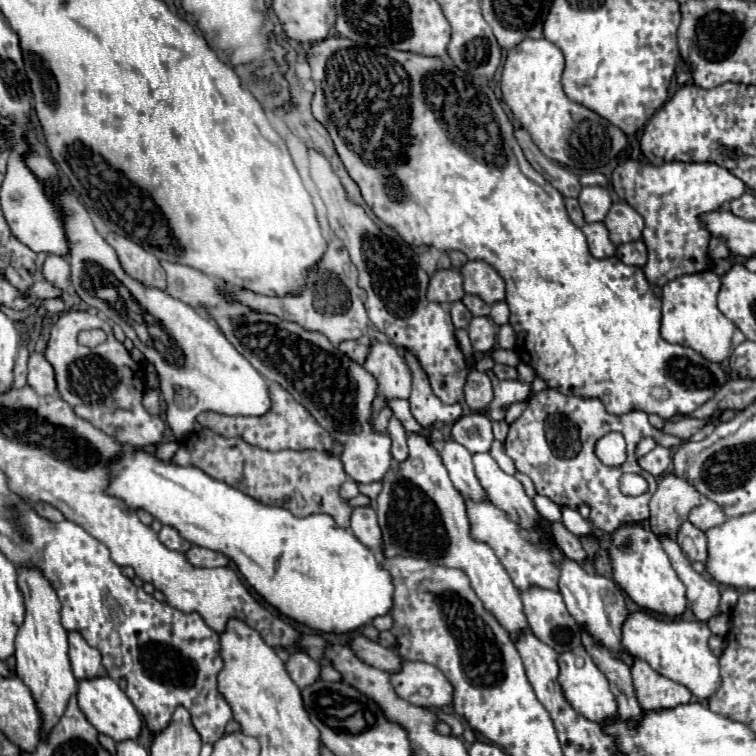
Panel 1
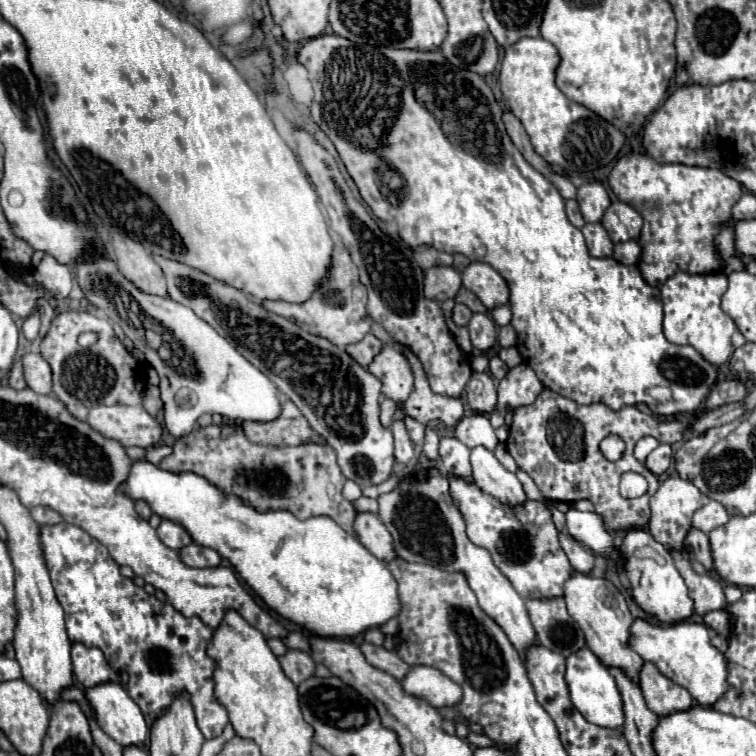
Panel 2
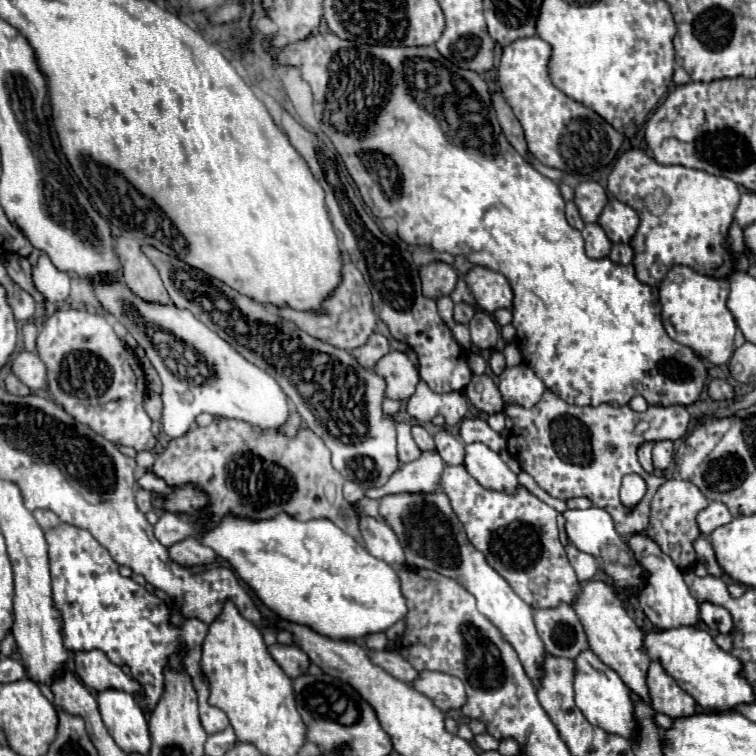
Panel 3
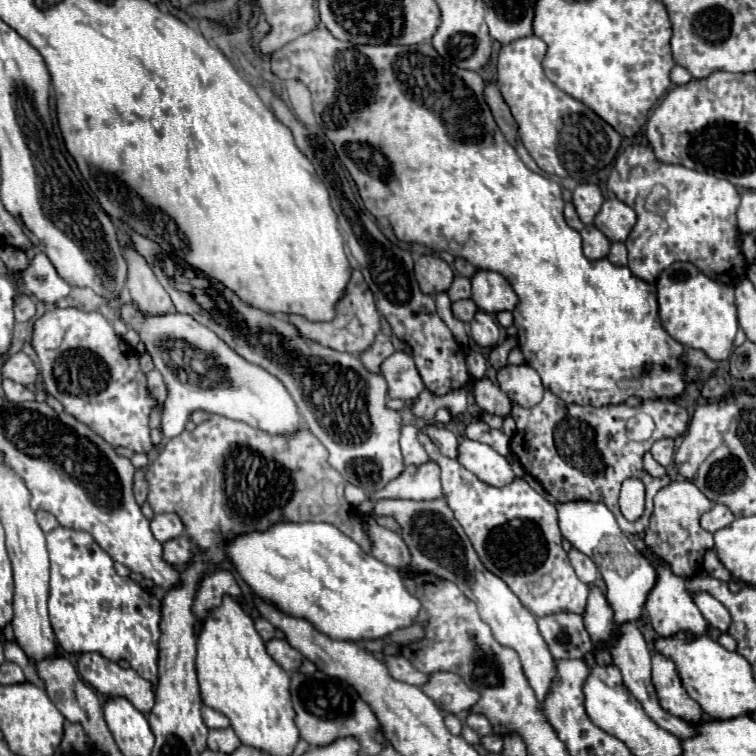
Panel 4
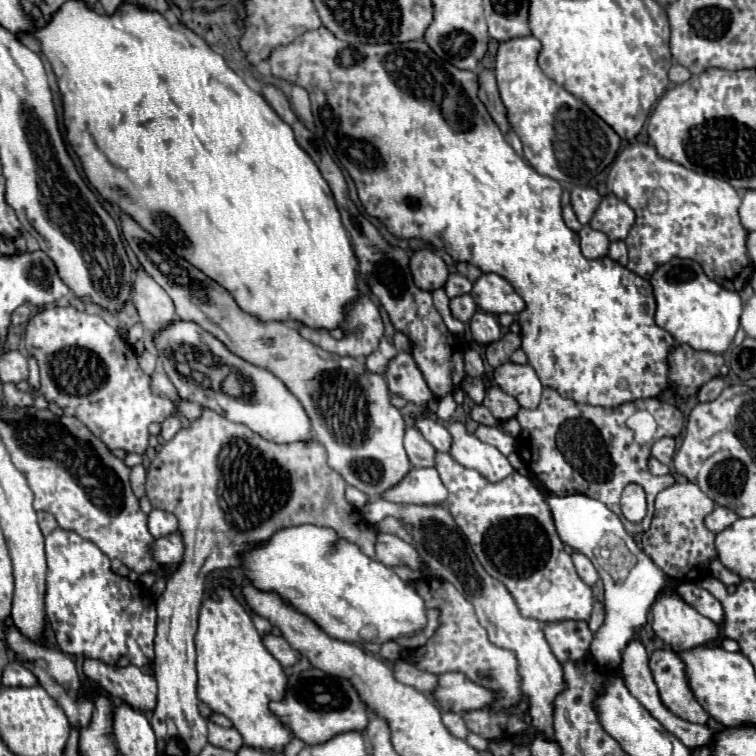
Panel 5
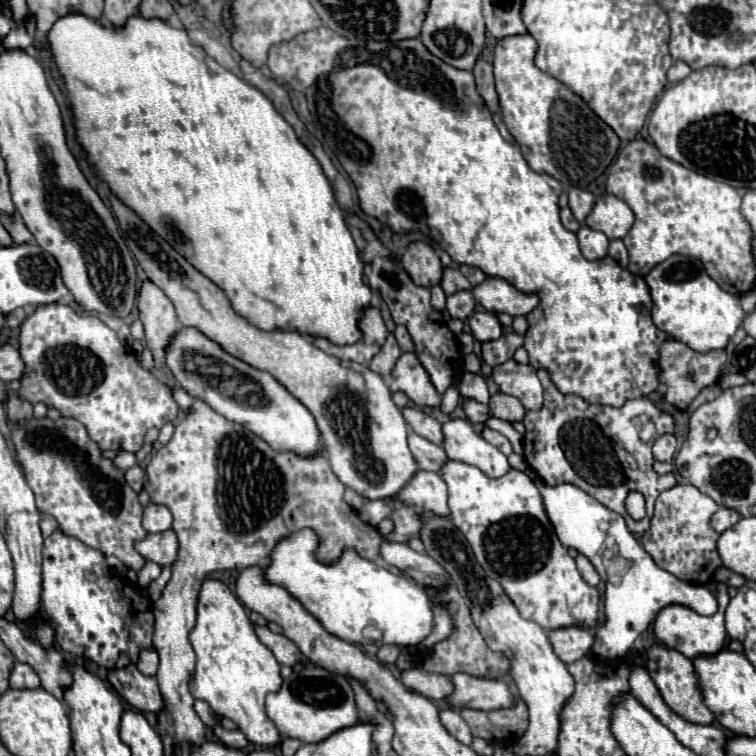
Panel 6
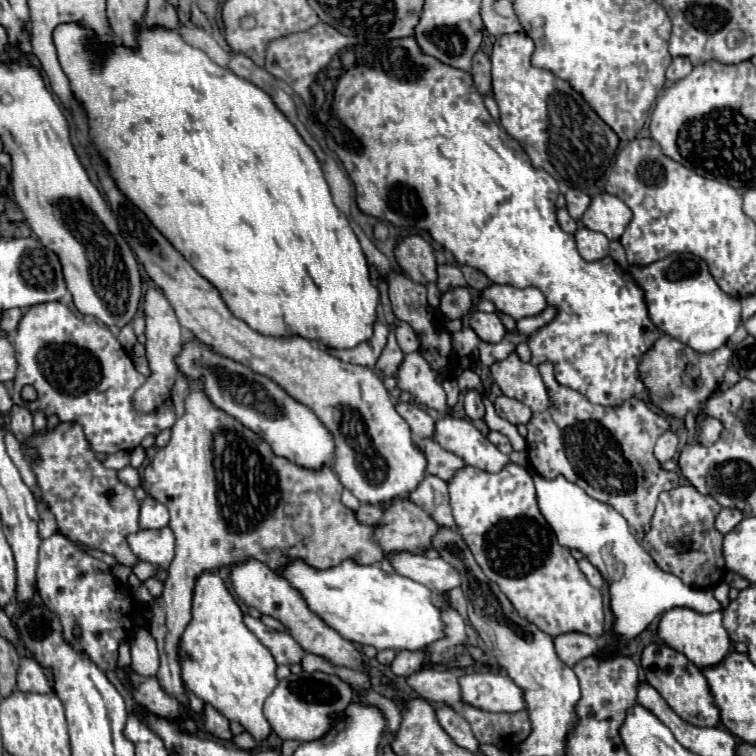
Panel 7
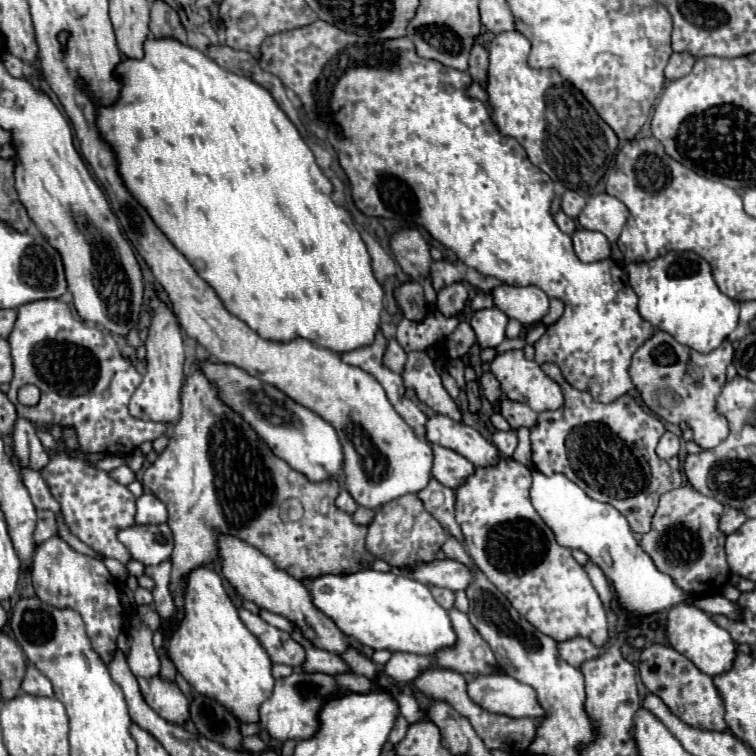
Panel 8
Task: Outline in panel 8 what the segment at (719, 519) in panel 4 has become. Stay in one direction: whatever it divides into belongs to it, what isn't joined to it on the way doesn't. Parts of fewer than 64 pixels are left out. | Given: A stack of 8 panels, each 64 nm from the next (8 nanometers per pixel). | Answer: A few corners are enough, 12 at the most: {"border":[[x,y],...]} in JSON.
{"border":[[726,508],[720,516],[724,534],[736,532],[746,522],[744,512]]}

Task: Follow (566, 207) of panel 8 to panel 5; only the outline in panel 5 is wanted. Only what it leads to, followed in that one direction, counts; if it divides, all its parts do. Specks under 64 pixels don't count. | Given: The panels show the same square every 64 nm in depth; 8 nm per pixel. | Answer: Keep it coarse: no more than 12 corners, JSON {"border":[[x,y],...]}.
{"border":[[574,188],[572,208],[588,224],[600,204],[594,188]]}

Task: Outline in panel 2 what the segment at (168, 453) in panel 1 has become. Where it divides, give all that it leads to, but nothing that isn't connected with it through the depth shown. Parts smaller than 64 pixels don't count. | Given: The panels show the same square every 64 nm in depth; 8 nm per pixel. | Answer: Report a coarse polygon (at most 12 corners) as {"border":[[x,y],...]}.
{"border":[[154,446],[144,460],[160,464],[172,452],[172,446]]}

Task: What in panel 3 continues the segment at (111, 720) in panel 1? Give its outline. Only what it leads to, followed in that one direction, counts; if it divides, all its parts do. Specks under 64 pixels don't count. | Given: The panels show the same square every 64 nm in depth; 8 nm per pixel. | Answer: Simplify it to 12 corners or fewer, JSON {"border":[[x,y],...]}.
{"border":[[96,692],[102,722],[126,752],[148,754],[148,720],[134,696]]}

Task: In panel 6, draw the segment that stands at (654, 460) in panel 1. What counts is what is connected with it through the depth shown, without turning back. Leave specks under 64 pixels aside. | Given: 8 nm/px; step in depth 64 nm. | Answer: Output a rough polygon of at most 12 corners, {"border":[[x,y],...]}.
{"border":[[674,434],[656,438],[652,454],[660,462],[672,462],[676,454]]}

